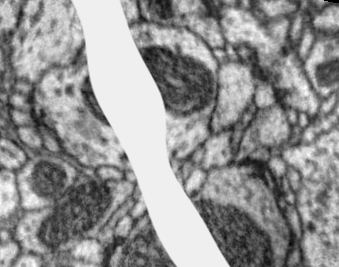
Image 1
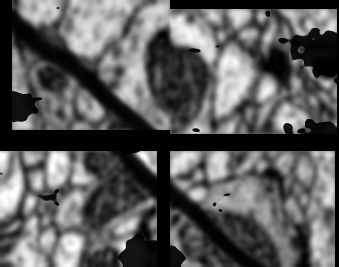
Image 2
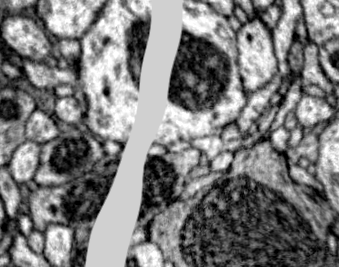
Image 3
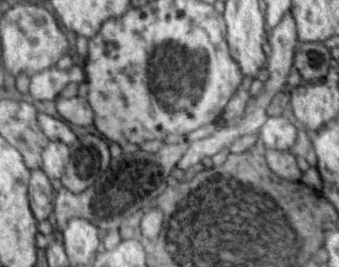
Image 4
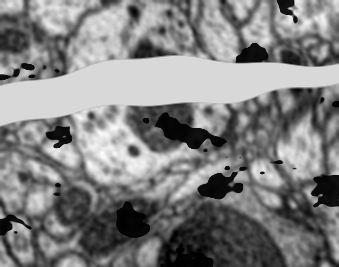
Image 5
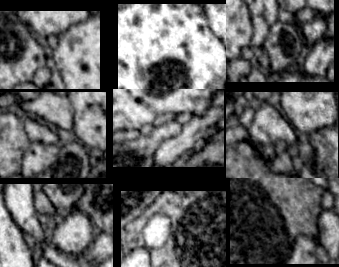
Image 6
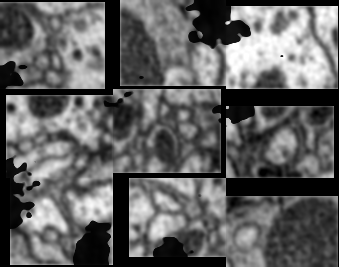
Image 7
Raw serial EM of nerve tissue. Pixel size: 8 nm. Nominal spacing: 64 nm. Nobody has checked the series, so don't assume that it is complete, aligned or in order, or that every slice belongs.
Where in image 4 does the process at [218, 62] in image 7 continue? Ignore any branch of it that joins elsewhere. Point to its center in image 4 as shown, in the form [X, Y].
[337, 245]

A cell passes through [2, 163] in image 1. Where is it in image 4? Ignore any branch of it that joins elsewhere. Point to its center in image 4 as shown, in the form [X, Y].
[55, 129]

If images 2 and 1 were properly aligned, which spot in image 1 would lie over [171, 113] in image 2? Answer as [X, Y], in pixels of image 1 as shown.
[182, 101]

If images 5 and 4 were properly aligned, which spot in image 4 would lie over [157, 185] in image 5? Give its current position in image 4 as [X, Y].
[163, 151]

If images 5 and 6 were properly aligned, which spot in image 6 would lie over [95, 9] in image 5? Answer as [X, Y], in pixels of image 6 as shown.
[82, 18]

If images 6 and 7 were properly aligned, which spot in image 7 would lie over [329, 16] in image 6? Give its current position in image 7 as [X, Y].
[213, 118]

